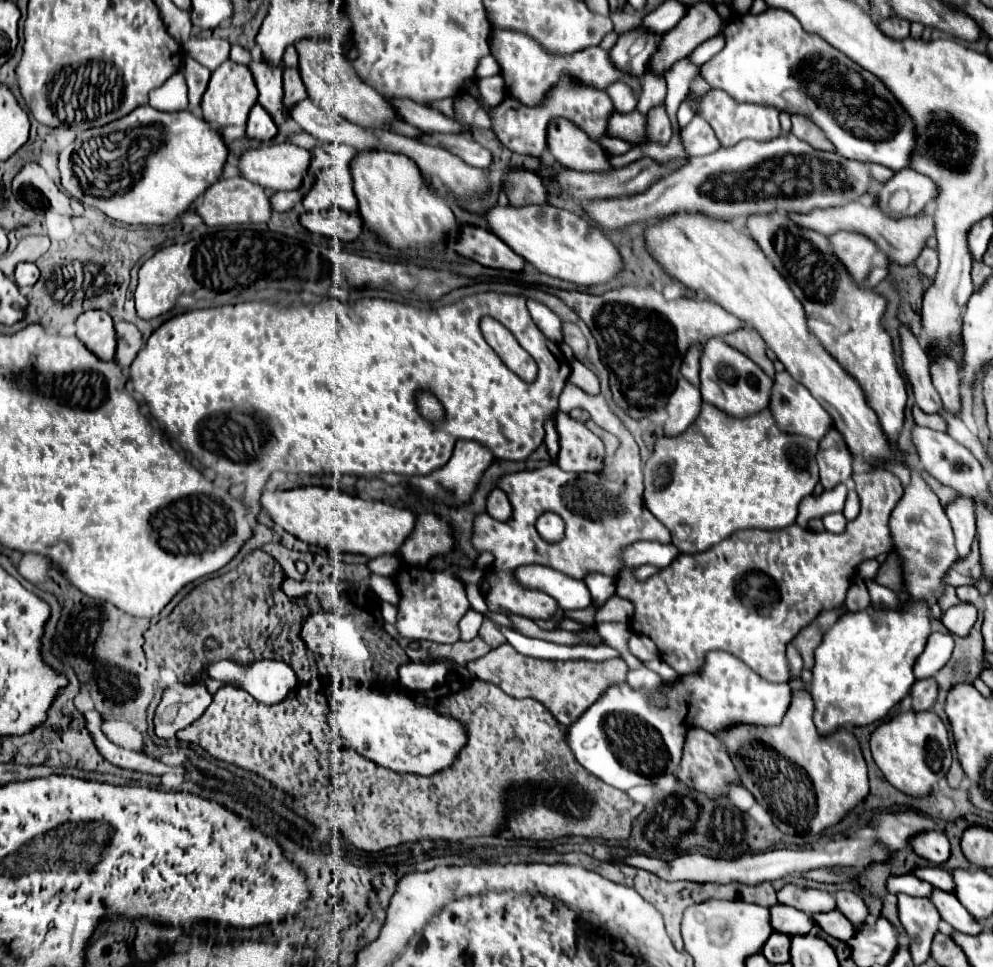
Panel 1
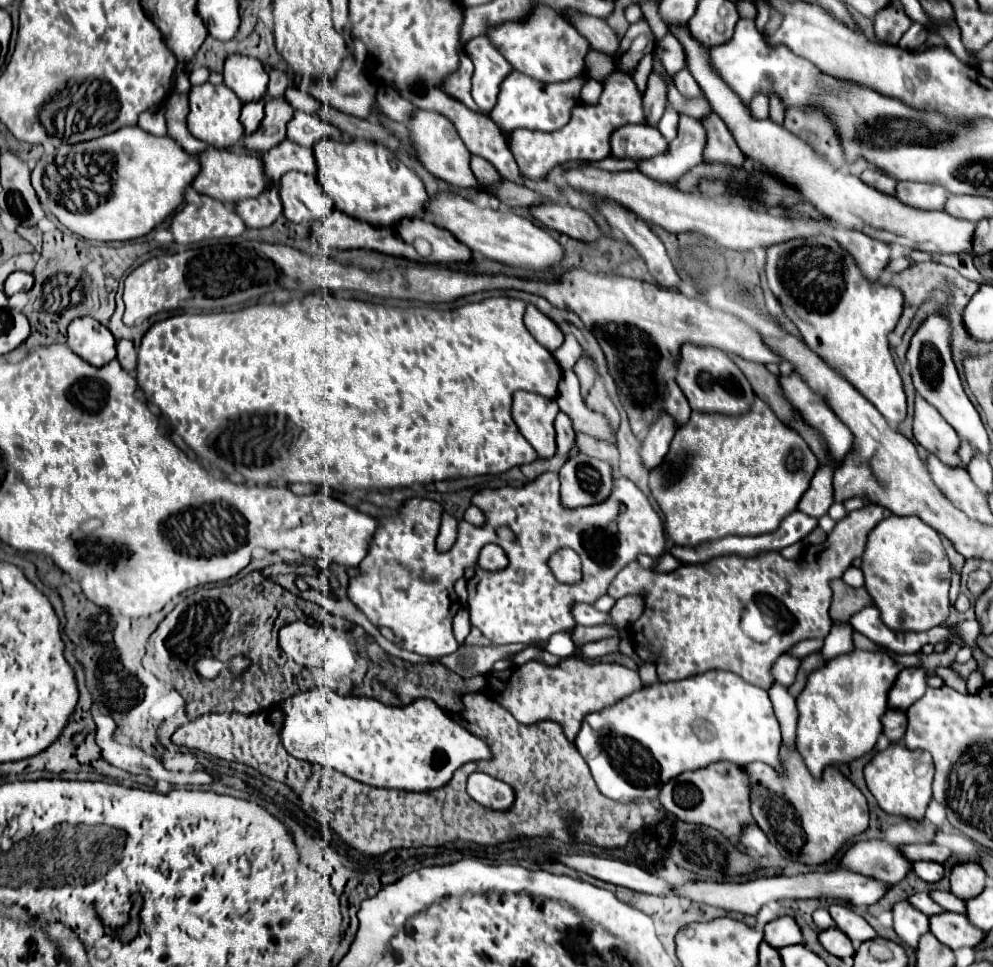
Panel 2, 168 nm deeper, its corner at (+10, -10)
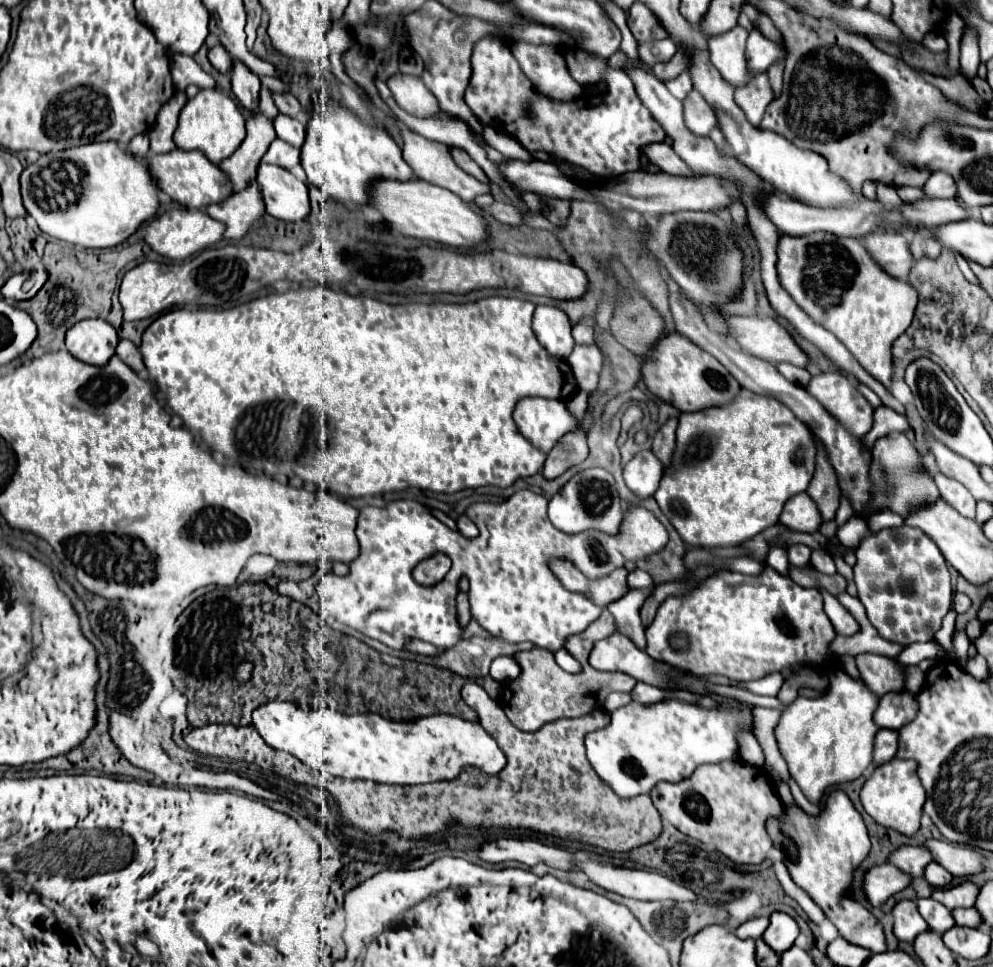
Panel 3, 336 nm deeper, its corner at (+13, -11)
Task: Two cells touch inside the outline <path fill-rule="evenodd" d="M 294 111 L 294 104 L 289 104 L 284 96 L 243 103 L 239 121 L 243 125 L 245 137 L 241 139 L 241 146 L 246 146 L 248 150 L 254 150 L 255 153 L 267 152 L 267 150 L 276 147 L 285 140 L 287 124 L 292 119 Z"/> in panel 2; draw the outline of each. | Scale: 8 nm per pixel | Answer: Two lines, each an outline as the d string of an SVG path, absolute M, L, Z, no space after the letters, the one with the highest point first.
M285 97L265 98L265 117L254 134L241 139L241 146L255 153L267 152L285 140L287 124L294 115L294 104Z
M265 100L243 103L239 121L243 125L244 136L254 134L260 128L260 123L265 117L264 109Z

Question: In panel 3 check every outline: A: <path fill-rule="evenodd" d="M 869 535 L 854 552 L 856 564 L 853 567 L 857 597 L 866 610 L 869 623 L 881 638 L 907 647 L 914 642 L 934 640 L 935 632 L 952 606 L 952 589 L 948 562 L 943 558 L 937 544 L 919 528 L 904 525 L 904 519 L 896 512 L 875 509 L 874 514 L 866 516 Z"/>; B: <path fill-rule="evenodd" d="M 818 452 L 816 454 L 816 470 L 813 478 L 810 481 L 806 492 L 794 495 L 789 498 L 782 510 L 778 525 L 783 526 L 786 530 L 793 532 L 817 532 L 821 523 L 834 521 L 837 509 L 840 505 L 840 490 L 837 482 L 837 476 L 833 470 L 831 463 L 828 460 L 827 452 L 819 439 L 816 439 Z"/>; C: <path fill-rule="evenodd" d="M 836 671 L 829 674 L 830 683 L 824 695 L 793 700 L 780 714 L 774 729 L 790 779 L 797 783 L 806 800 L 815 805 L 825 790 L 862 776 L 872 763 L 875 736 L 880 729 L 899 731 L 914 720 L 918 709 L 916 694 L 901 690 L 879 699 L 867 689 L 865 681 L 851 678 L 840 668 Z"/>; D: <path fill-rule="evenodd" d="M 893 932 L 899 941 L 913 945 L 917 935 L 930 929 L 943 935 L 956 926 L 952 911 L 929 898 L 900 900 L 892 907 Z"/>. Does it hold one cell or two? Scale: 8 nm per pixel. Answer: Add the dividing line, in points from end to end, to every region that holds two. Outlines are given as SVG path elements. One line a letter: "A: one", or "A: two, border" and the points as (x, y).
A: two, border (903, 525), (883, 528), (870, 533)
B: two, border (805, 493), (816, 505), (822, 522)
C: two, border (879, 699), (872, 713), (872, 720), (879, 729)
D: two, border (916, 901), (918, 912), (929, 928)

